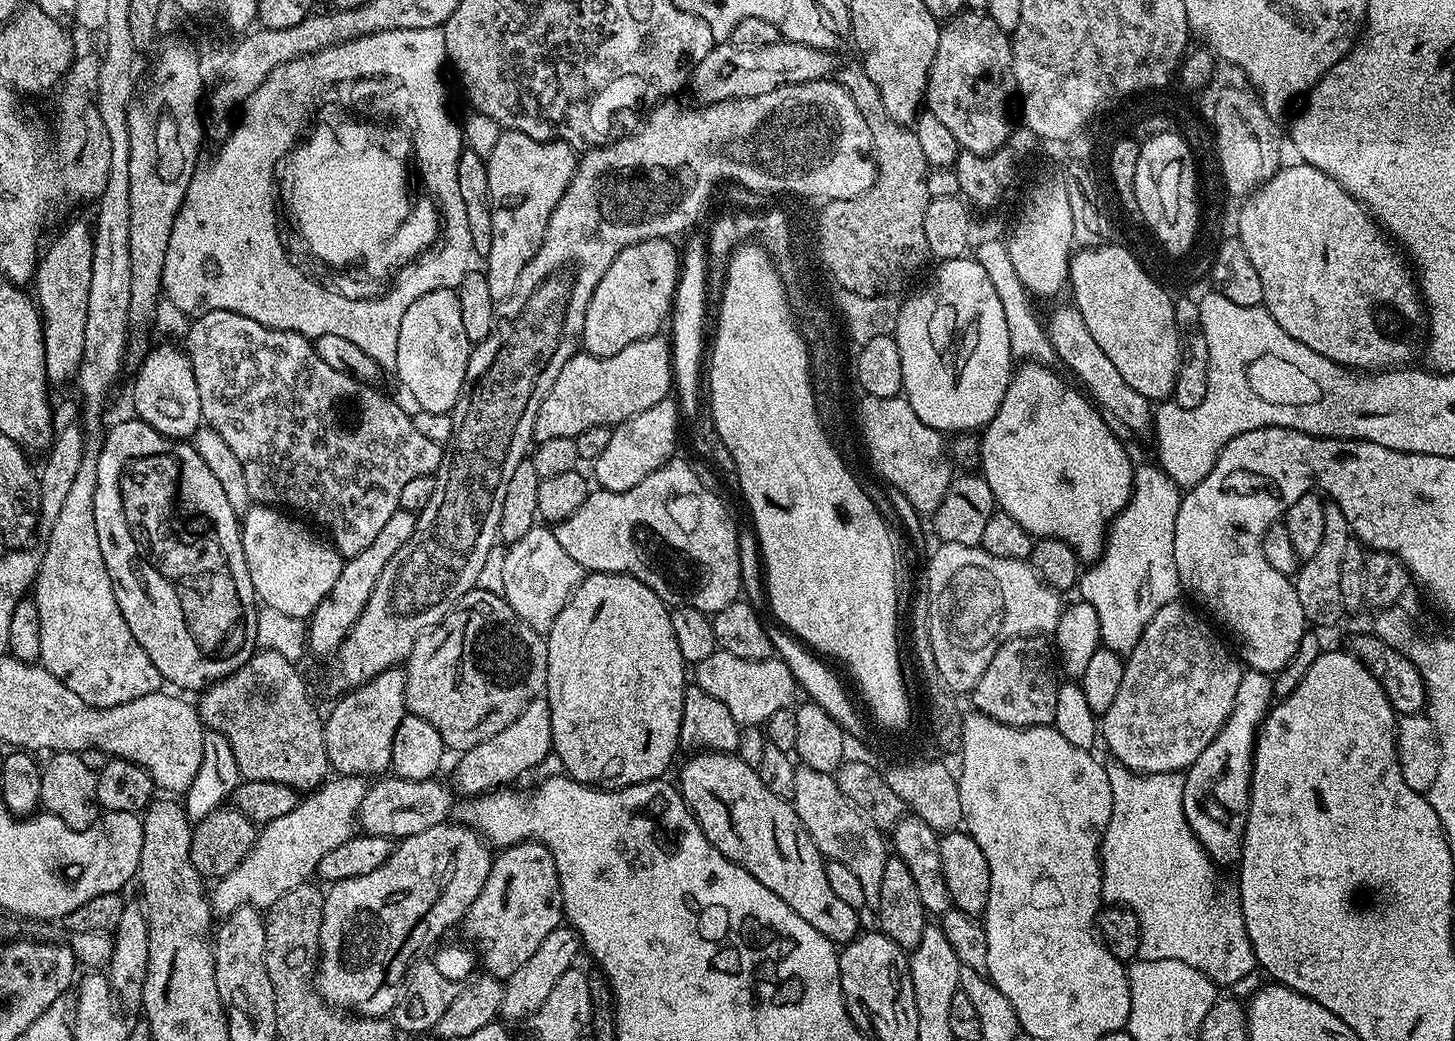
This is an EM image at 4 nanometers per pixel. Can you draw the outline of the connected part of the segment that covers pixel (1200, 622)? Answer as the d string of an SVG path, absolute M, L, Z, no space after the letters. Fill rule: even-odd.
M1179 599L1171 600L1166 606L1162 606L1162 610L1158 610L1158 614L1154 614L1154 618L1142 630L1142 638L1138 638L1138 642L1127 653L1124 660L1124 673L1122 674L1122 686L1118 686L1118 695L1114 697L1114 702L1110 706L1110 710L1102 713L1102 719L1098 724L1098 732L1108 743L1108 748L1113 752L1115 763L1124 764L1131 772L1141 774L1151 774L1154 772L1179 772L1183 773L1198 758L1198 754L1202 754L1202 750L1206 750L1206 746L1210 746L1210 742L1214 742L1216 735L1222 730L1222 726L1226 722L1226 718L1230 718L1230 710L1234 710L1234 698L1238 694L1238 682L1242 675L1242 664L1239 659L1216 637L1217 629L1203 615L1199 616L1195 612L1195 607L1187 608L1186 605L1180 604Z

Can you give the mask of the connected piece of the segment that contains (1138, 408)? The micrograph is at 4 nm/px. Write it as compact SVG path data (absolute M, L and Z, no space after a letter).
M1067 307L1054 309L1052 317L1046 320L1048 341L1056 352L1056 360L1064 363L1081 380L1079 383L1086 389L1087 395L1113 421L1121 420L1132 432L1144 432L1147 428L1149 431L1154 424L1153 405L1142 394L1138 394L1138 390L1134 390L1134 386L1130 386L1130 382L1118 374L1114 362L1102 354L1102 346L1094 342L1094 337L1090 335L1090 330L1086 330L1086 322L1082 322L1082 314L1078 314L1076 307Z

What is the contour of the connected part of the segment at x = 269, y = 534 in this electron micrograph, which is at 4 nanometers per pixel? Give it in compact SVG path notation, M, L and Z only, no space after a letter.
M253 503L240 522L242 550L246 554L246 570L250 570L257 601L282 610L282 614L308 618L318 602L330 594L334 582L338 582L344 560L327 539L319 540L307 523L291 518L296 519L287 511Z

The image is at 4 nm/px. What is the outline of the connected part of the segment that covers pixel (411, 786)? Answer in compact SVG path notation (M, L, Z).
M395 774L385 775L367 785L358 817L358 828L369 836L403 838L422 834L430 826L438 826L449 819L454 808L454 792L440 778L430 780L403 780Z

